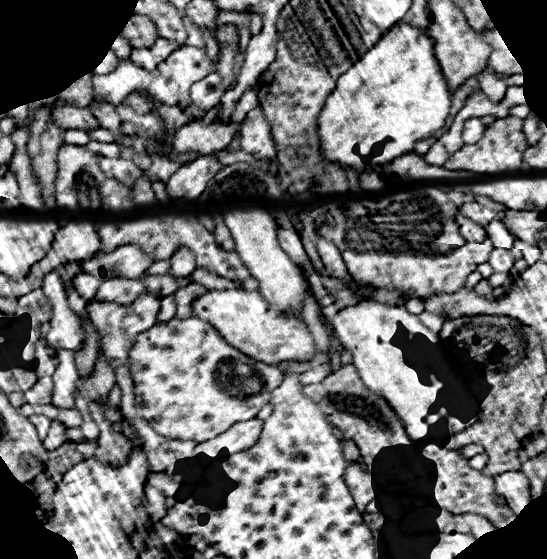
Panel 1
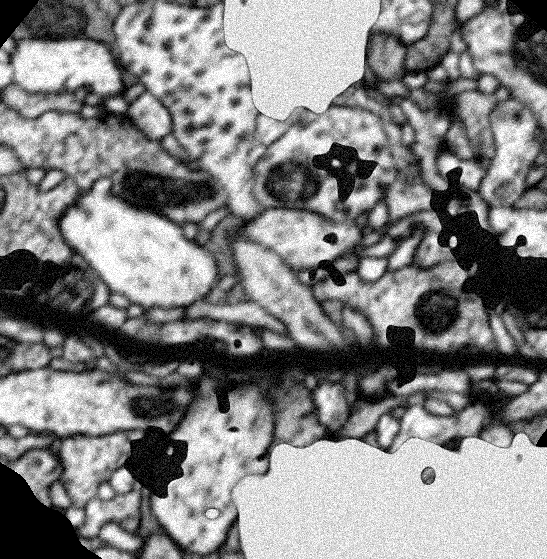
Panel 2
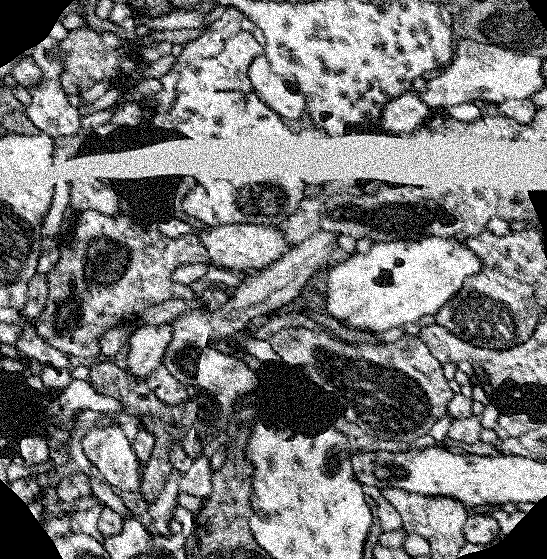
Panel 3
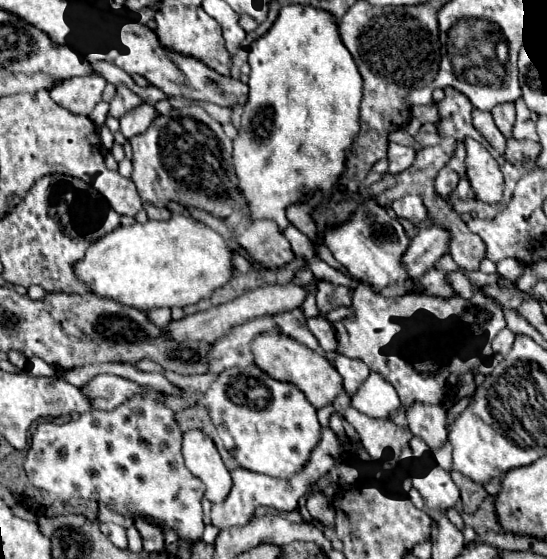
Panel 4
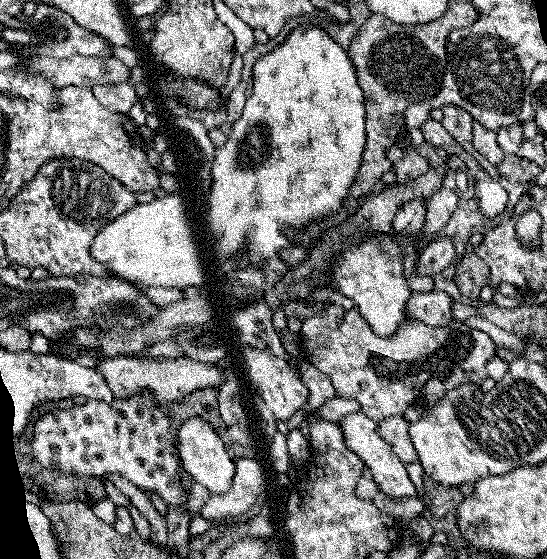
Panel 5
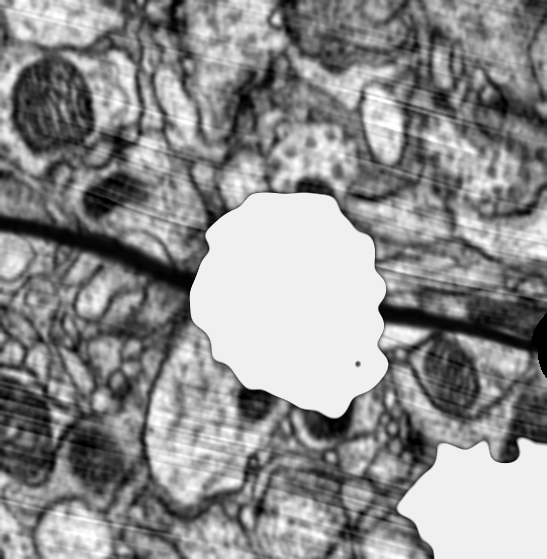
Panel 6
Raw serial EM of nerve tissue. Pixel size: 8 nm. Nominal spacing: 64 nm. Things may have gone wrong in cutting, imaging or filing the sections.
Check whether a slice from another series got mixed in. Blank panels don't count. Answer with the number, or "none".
none

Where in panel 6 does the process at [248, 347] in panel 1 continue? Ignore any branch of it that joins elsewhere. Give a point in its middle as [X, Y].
[242, 182]

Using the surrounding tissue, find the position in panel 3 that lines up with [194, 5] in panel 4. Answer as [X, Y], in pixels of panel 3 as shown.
[436, 538]

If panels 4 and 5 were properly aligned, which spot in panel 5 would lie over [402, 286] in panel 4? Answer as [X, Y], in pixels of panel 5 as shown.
[392, 304]

